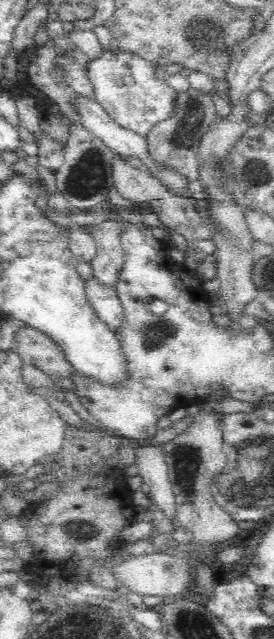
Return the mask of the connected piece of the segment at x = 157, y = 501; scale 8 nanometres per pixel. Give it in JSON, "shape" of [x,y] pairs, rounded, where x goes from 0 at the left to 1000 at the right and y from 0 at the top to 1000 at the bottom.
{"shape":[[[533,696],[496,701],[489,709],[507,743],[522,754],[551,762],[551,770],[536,773],[547,784],[628,817],[646,797],[606,723],[595,721],[591,701],[577,696]]]}

